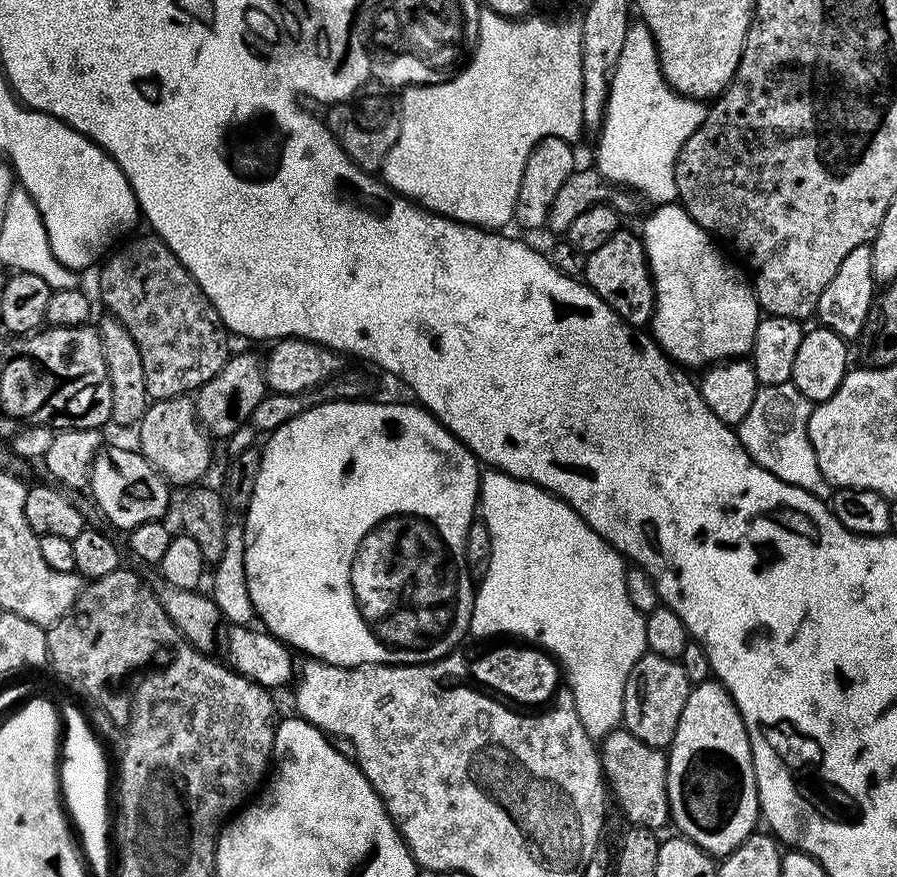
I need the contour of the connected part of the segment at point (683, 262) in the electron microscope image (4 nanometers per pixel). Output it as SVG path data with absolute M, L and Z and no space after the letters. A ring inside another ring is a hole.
M679 203L661 204L651 210L653 212L645 218L642 231L644 252L648 255L648 269L652 272L652 285L656 291L656 308L652 311L650 321L651 339L677 365L712 366L725 358L747 357L752 351L756 327L762 319L751 283L743 280L724 261L723 254L716 249L717 241L705 228L698 226L698 222L694 222L694 218L690 218L690 214Z

